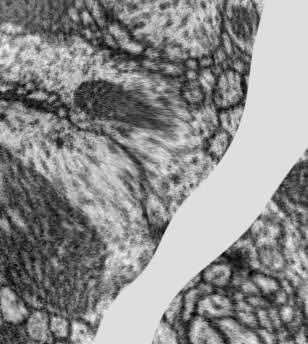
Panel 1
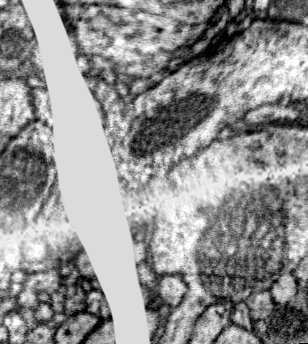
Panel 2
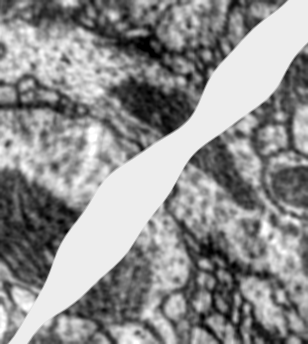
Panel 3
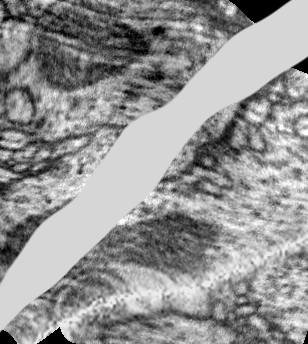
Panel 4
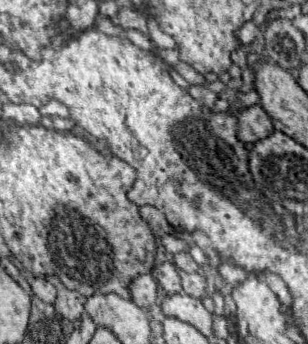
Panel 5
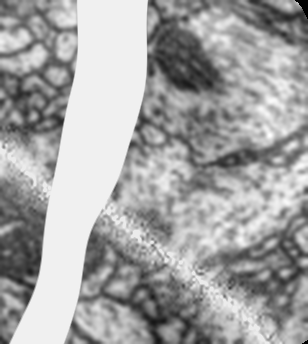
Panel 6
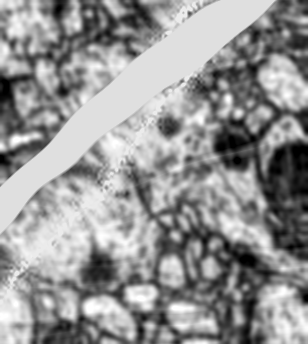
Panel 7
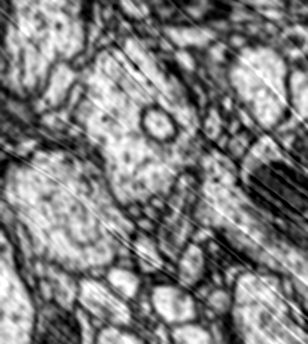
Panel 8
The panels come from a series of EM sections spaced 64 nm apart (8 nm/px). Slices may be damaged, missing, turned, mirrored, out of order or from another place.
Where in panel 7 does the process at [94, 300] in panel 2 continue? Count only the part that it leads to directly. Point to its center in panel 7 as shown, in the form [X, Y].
[171, 274]

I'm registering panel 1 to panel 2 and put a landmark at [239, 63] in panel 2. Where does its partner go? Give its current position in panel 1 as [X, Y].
[81, 63]

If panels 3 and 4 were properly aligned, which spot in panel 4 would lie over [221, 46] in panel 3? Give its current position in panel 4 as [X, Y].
[243, 307]

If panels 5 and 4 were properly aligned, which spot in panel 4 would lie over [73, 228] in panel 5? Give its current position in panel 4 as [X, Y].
[102, 52]

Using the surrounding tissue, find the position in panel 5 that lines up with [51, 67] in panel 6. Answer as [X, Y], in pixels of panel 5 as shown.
[163, 282]

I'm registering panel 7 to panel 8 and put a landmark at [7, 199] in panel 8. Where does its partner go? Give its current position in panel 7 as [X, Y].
[7, 238]

